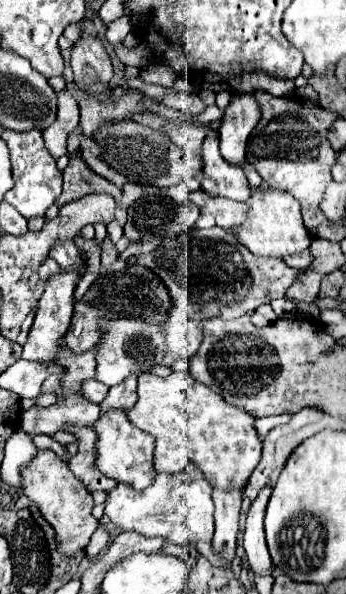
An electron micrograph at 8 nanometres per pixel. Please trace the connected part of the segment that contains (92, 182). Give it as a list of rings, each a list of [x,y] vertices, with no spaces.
[[[75,156],[69,160],[69,166],[63,170],[63,192],[57,198],[57,206],[65,206],[69,202],[75,202],[89,194],[107,192],[115,198],[115,202],[121,202],[121,190],[111,184],[109,180],[97,176],[83,160],[81,156]]]

